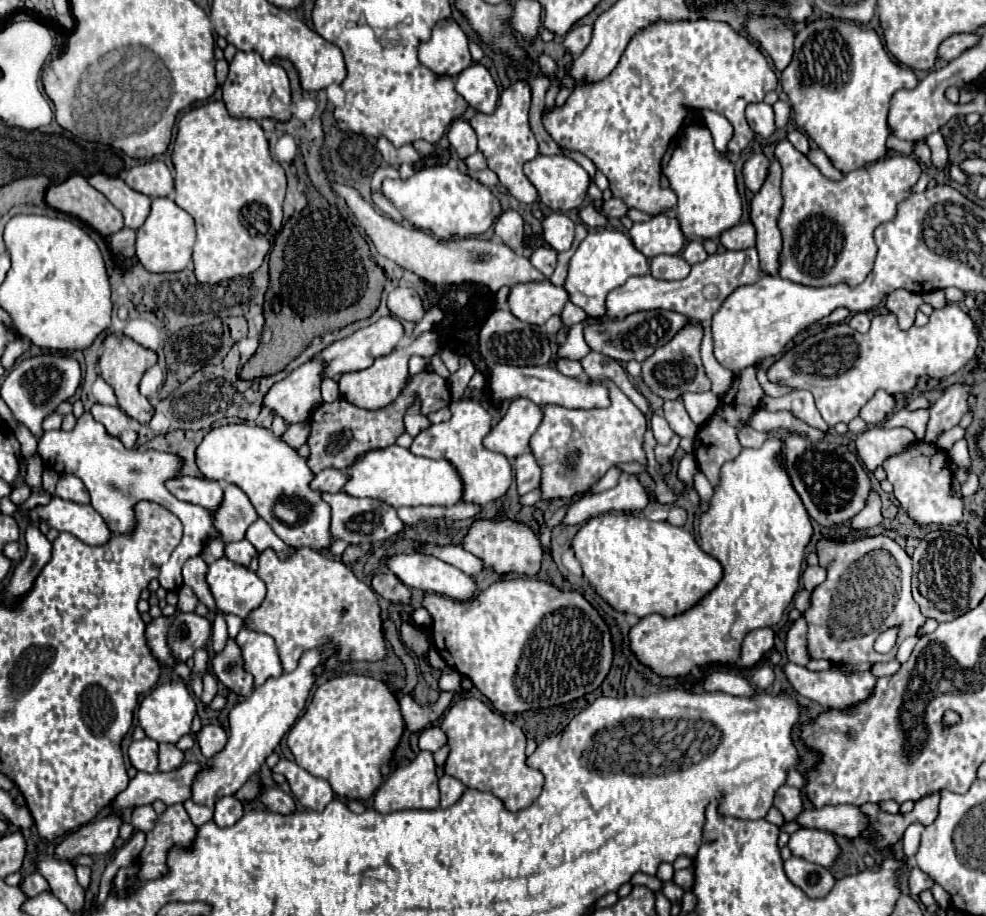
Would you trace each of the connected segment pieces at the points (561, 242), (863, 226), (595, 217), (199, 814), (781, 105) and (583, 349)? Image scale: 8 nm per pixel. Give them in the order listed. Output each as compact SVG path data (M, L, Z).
M551 212L549 216L543 218L543 238L557 252L571 248L573 232L575 232L575 222L563 212Z
M781 140L775 148L775 158L783 168L783 210L779 216L779 228L783 234L783 252L779 258L779 276L803 286L835 286L845 282L847 286L857 286L873 268L875 260L875 240L873 230L881 222L889 222L895 216L895 206L909 196L909 188L919 180L921 166L913 156L887 156L871 166L859 168L843 176L839 182L827 180L817 166L813 166L805 154L793 148L789 140Z
M585 206L577 212L577 218L581 224L585 224L587 228L607 228L609 220L605 216L601 216L593 206Z
M185 800L183 806L185 806L185 810L187 810L187 814L189 814L189 818L191 818L191 822L193 822L195 826L203 826L205 822L209 822L209 820L213 818L213 810L207 808L207 806L193 804L191 800Z
M779 100L779 102L775 102L775 104L773 104L773 110L775 110L775 124L777 124L777 128L783 128L783 126L789 122L791 106L789 106L787 102Z
M587 318L585 322L575 324L575 326L569 330L567 340L565 340L565 344L559 348L557 356L567 356L567 358L581 360L581 358L591 350L591 348L585 344L585 340L583 340L583 326L585 326L587 322L593 322L593 320L595 320L595 318Z

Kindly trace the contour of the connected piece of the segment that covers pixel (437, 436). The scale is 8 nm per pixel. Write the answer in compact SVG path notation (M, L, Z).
M455 400L451 402L451 420L441 422L441 424L431 424L429 428L421 430L411 444L411 452L415 456L425 456L433 460L449 460L451 466L457 470L461 482L463 482L463 502L471 504L487 504L493 502L509 490L513 482L513 472L511 472L511 462L491 450L485 450L481 440L491 428L491 416L489 412L471 400Z

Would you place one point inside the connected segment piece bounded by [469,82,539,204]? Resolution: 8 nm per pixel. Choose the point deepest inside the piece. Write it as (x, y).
(505, 137)

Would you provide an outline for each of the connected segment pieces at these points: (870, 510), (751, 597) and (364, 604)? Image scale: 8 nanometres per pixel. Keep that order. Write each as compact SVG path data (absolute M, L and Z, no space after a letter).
M871 490L865 508L853 518L851 526L857 532L865 532L865 530L881 524L881 520L883 520L883 516L881 516L881 498L879 498L879 494L875 490Z
M769 438L759 450L743 448L735 460L723 464L721 468L721 484L715 488L711 506L699 522L699 546L723 566L721 582L685 614L673 618L651 614L641 618L629 630L631 652L643 666L651 668L655 674L663 678L685 678L691 674L693 668L703 668L711 662L735 664L741 656L745 634L755 628L775 626L783 618L785 608L791 604L799 588L801 562L805 558L805 546L811 540L813 528L809 522L809 514L805 512L801 498L793 490L787 472L777 462L779 450L781 440Z
M299 548L289 560L277 560L269 550L259 554L257 576L265 582L267 596L253 612L249 612L243 626L269 634L275 640L283 672L293 672L303 652L323 652L323 646L329 640L335 644L335 656L325 658L315 668L315 674L333 672L343 662L379 662L387 658L377 594L371 586L363 584L351 568L341 564L339 558Z

